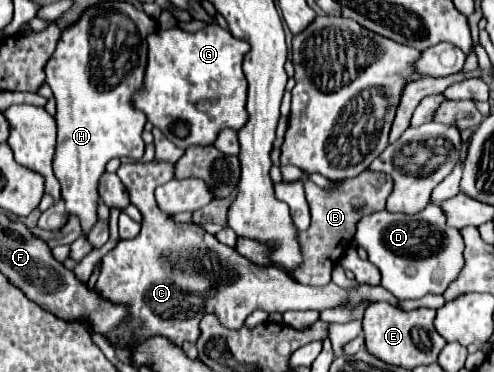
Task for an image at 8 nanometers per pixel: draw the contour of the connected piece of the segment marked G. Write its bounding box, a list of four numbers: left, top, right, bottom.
[134,24,250,148]

